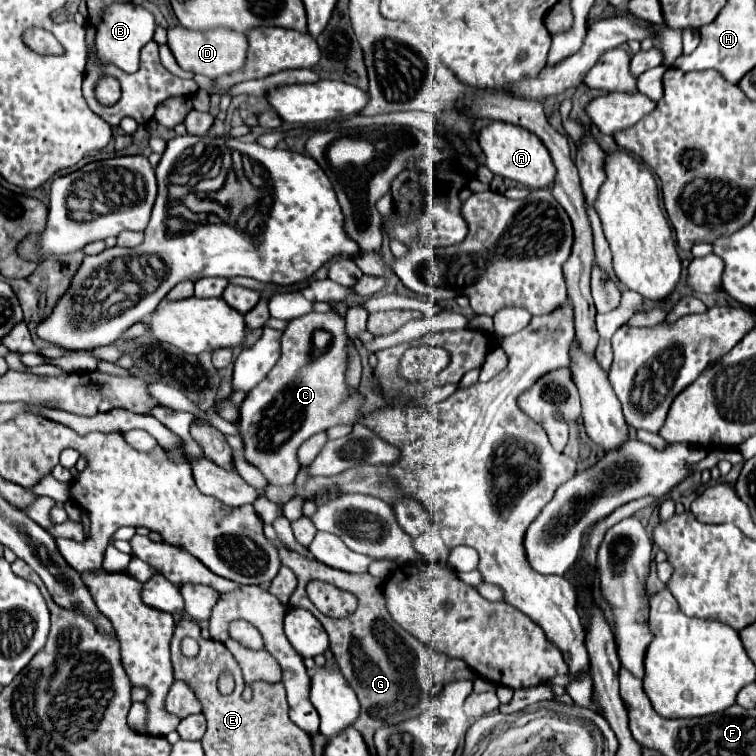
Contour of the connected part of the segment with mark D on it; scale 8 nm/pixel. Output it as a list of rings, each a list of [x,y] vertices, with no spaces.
[[[174,26],[174,28],[168,28],[168,48],[172,50],[176,62],[184,70],[190,70],[194,74],[204,74],[214,80],[218,76],[236,72],[236,70],[240,70],[240,66],[244,66],[248,42],[246,42],[244,34],[226,30],[226,28],[196,32],[196,30],[188,30],[182,26]]]

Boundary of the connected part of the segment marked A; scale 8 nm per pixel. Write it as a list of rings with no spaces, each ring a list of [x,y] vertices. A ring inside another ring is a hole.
[[[494,120],[492,124],[484,126],[478,132],[478,144],[480,144],[482,152],[484,152],[484,164],[494,174],[516,180],[516,182],[520,182],[520,184],[524,184],[528,188],[544,188],[544,186],[550,186],[554,182],[556,168],[552,164],[550,152],[546,150],[542,140],[536,134],[528,132],[526,128]]]

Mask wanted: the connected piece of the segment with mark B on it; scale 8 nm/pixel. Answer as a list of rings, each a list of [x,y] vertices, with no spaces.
[[[132,2],[110,4],[100,16],[100,24],[96,26],[96,58],[100,58],[100,62],[116,64],[124,72],[138,70],[140,50],[152,40],[154,28],[154,16],[146,8]]]

